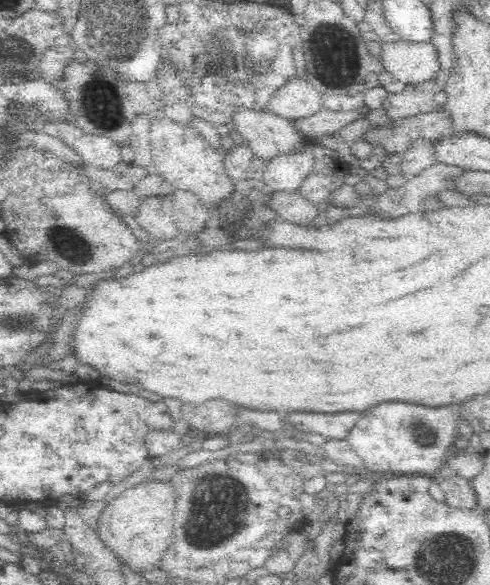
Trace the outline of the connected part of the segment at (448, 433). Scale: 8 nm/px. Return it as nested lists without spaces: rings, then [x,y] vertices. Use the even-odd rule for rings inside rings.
[[[393,401],[393,403],[383,403],[365,413],[358,414],[357,421],[349,429],[345,440],[351,452],[357,454],[373,473],[385,475],[390,473],[417,475],[419,473],[419,475],[435,476],[439,469],[446,467],[446,459],[455,452],[454,441],[459,436],[457,425],[461,417],[458,404],[433,407]]]

